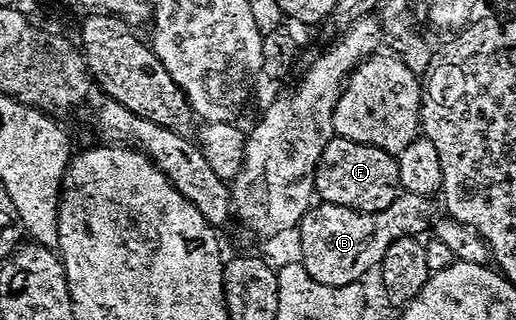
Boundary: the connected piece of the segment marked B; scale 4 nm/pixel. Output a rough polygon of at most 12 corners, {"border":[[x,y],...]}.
{"border":[[406,191],[365,214],[318,202],[297,224],[315,281],[364,280],[387,245],[420,236],[434,200]]}

